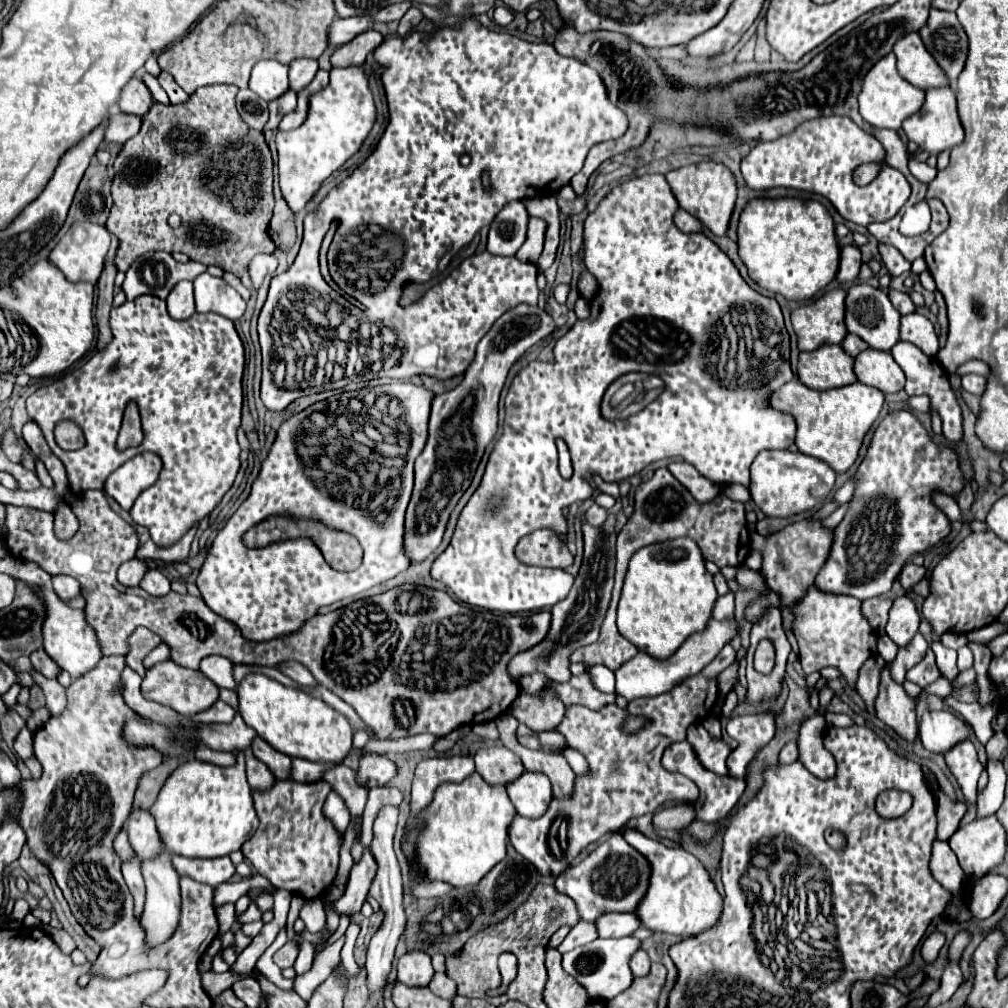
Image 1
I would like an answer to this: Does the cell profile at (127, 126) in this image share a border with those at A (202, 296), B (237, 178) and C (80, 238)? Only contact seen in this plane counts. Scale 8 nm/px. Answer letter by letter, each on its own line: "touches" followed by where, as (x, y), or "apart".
A: apart
B: touches (137, 133)
C: apart

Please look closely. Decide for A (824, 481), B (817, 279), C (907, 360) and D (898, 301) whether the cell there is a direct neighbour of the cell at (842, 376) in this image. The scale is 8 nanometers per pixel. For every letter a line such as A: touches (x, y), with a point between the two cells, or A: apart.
A: apart
B: apart
C: apart
D: apart

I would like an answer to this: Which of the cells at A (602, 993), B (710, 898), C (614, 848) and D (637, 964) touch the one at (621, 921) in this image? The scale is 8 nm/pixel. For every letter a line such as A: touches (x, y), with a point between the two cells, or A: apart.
A: touches (615, 937)
B: touches (639, 918)
C: touches (614, 912)
D: apart

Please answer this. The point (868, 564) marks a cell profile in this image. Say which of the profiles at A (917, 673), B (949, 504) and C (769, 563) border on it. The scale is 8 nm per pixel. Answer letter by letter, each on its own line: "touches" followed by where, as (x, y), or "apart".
A: apart
B: touches (937, 505)
C: touches (827, 557)

